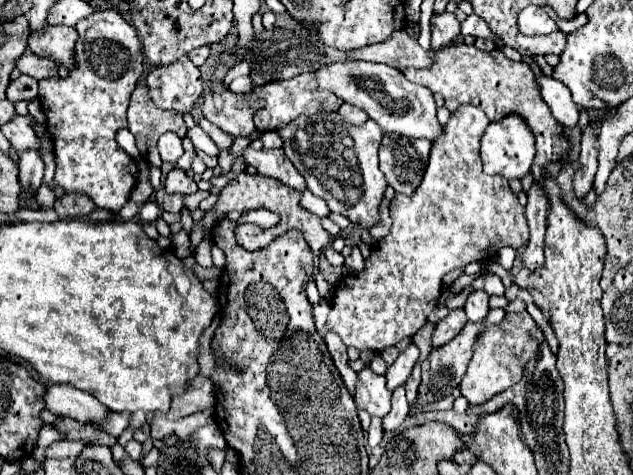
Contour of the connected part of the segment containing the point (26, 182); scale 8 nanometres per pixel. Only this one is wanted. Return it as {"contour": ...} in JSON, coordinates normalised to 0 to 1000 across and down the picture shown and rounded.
{"contour":[[[32,320],[28,324],[28,354],[32,354],[32,387],[35,396],[57,404],[66,387],[70,371],[70,341],[60,320]]]}

